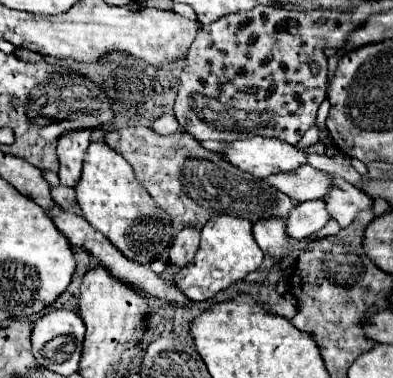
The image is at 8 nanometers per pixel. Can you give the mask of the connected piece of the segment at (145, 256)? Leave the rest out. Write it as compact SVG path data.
M94 141L84 157L80 181L76 183L76 201L82 217L112 241L128 259L146 263L162 255L164 247L172 243L170 223L160 207L152 201L148 191L136 181L132 167L104 141Z

